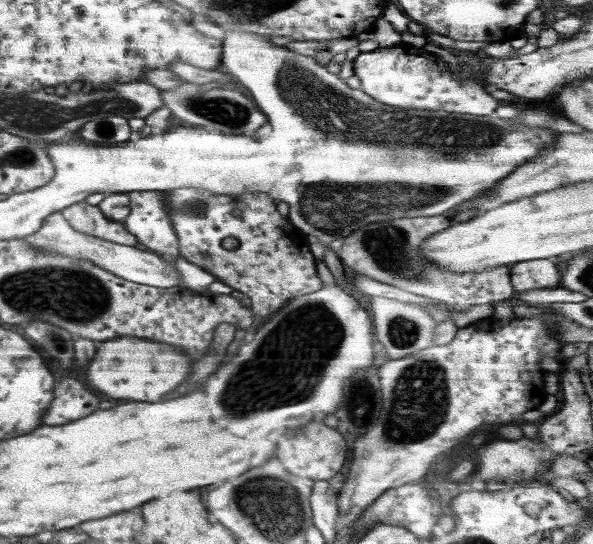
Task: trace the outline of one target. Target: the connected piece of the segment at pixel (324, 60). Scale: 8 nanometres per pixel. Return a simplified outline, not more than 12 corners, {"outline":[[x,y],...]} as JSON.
{"outline":[[353,37],[291,41],[286,48],[325,66],[356,45]]}

